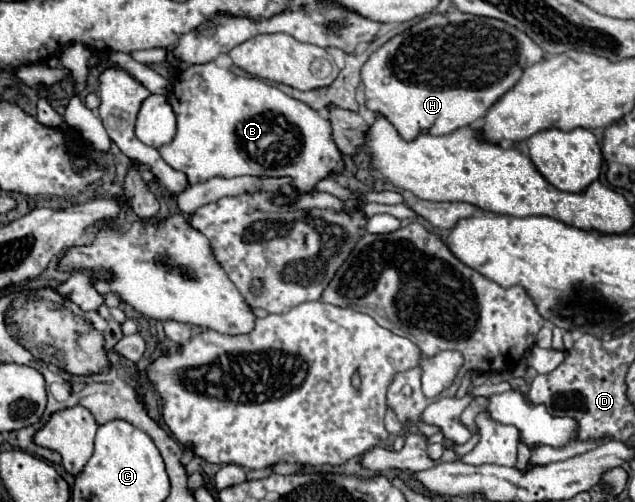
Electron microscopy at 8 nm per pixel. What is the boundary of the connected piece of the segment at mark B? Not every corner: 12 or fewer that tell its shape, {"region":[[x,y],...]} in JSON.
{"region":[[215,62],[175,78],[159,154],[189,184],[345,170],[331,122]]}

